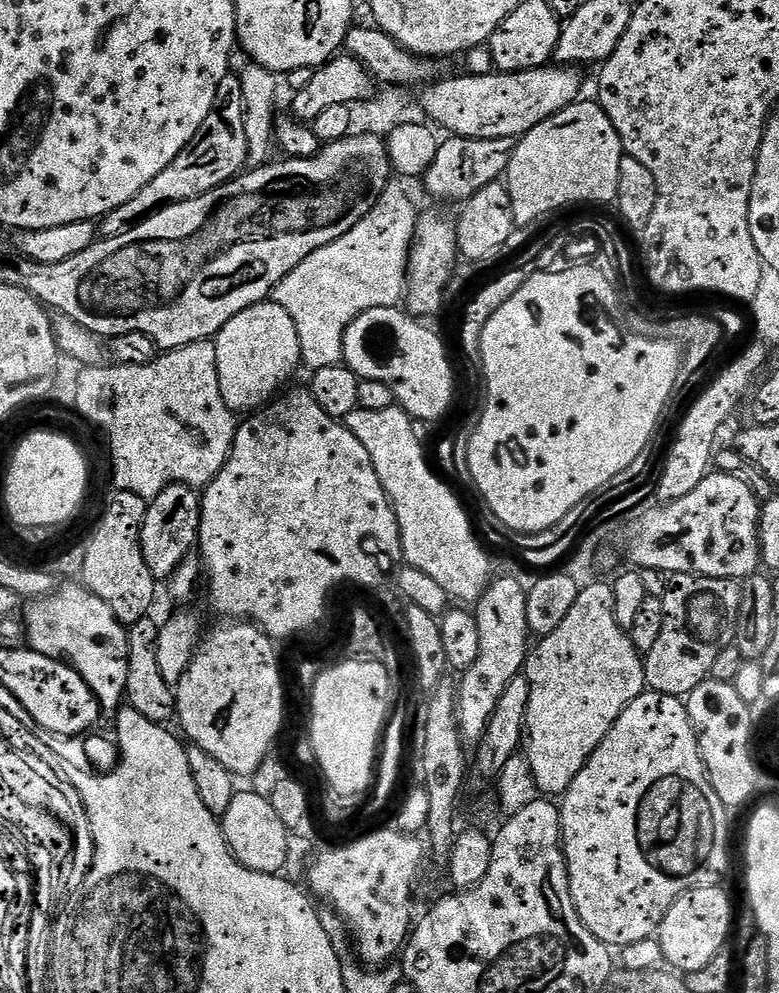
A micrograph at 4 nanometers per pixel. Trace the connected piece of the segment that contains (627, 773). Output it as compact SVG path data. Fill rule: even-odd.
M645 690L614 722L610 734L602 738L598 750L590 754L586 766L578 770L578 778L568 787L562 797L560 809L560 835L564 845L564 860L568 863L568 881L570 882L570 894L574 906L578 910L578 918L603 944L622 949L630 942L642 942L657 935L662 918L674 902L682 894L686 894L692 888L716 886L721 883L720 875L728 868L728 816L730 809L724 805L722 798L714 794L714 786L708 777L706 766L702 762L702 754L698 746L698 738L694 734L694 726L690 722L687 703L679 696L667 696L661 692Z

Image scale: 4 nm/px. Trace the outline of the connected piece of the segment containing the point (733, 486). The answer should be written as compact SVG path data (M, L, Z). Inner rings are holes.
M709 471L706 478L702 478L702 482L698 482L698 486L694 486L694 490L690 490L690 494L686 494L686 498L678 498L669 504L660 504L656 506L653 512L648 512L640 520L640 525L636 528L636 533L632 536L632 541L628 544L628 556L633 560L637 569L653 568L667 574L675 574L678 572L693 572L695 576L709 576L710 578L718 578L719 580L734 580L743 582L750 576L755 576L761 571L762 561L760 558L760 509L762 502L754 494L754 490L750 490L750 486L746 486L746 482L741 482L739 478L733 478L732 475L725 472Z

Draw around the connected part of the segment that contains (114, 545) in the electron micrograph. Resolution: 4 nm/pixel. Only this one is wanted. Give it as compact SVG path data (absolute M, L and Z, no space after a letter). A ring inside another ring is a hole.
M117 491L116 497L104 508L92 537L86 540L86 562L82 569L82 583L93 592L120 620L121 624L131 626L153 610L158 582L146 567L146 558L142 558L140 531L146 518L148 501L138 494Z

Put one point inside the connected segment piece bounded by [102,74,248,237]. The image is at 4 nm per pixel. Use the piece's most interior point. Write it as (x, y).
(218, 153)

